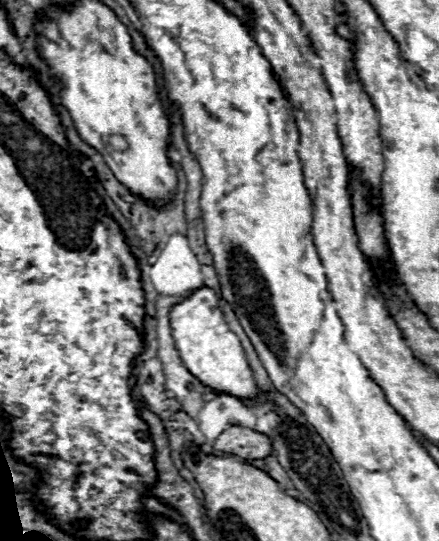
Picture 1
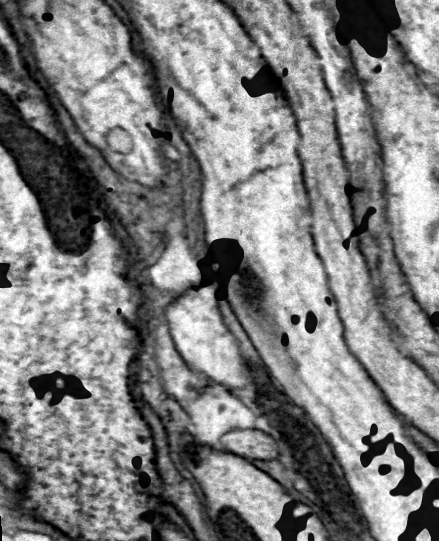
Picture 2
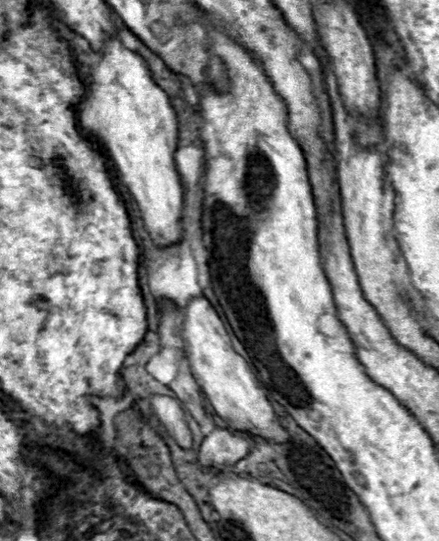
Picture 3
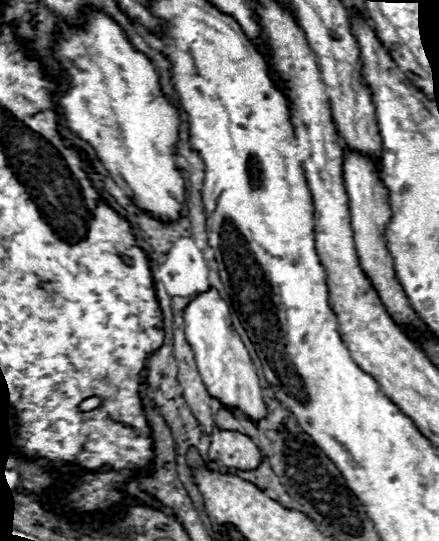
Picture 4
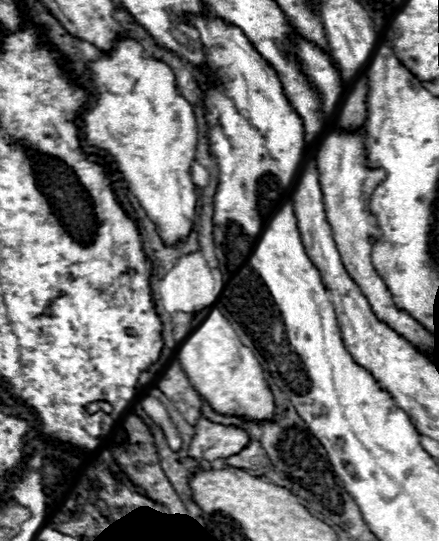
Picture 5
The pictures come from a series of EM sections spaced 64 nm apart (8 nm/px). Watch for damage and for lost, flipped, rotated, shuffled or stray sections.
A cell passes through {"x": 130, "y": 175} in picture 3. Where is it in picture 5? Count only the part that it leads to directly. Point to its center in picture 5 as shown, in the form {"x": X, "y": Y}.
{"x": 153, "y": 130}

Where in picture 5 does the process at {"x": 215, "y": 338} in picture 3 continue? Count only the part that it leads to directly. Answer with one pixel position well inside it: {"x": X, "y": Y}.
{"x": 227, "y": 374}

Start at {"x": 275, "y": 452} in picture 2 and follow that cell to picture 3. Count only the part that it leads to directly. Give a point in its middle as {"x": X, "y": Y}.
{"x": 223, "y": 448}

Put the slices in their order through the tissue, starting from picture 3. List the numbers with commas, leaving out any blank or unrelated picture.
3, 5, 4, 1, 2

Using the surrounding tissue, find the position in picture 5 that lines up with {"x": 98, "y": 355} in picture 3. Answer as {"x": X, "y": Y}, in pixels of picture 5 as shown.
{"x": 111, "y": 368}

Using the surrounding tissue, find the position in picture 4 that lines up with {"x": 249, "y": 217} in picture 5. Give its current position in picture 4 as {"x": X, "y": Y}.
{"x": 237, "y": 202}

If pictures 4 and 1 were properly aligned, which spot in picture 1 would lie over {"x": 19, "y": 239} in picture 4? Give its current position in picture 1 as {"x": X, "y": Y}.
{"x": 23, "y": 241}

